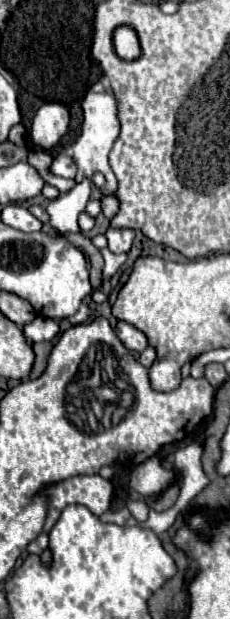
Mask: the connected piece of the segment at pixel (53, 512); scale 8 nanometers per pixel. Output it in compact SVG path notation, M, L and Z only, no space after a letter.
M76 476L58 486L50 488L50 506L44 532L50 534L52 526L58 522L62 510L68 504L82 504L96 516L102 516L112 500L112 482L102 476Z

